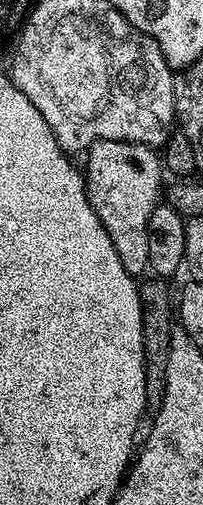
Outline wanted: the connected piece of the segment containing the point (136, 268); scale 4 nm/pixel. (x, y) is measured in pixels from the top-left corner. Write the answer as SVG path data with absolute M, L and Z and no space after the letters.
M102 140L92 143L87 147L88 167L83 167L84 187L88 193L90 204L94 208L94 212L98 216L98 220L102 220L102 228L106 228L106 236L110 236L110 244L114 244L114 252L118 252L118 260L122 260L122 268L126 268L126 272L133 276L140 276L148 270L148 261L150 260L150 236L148 235L148 225L150 224L150 212L154 212L154 208L158 205L162 198L162 186L160 190L160 181L166 178L166 171L161 155L155 149L146 144L138 144L137 142L119 142L118 140Z

